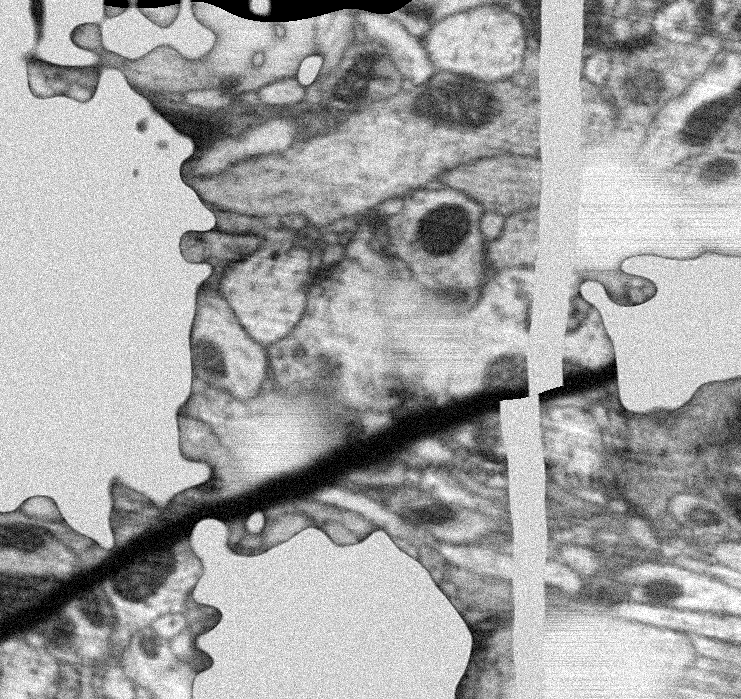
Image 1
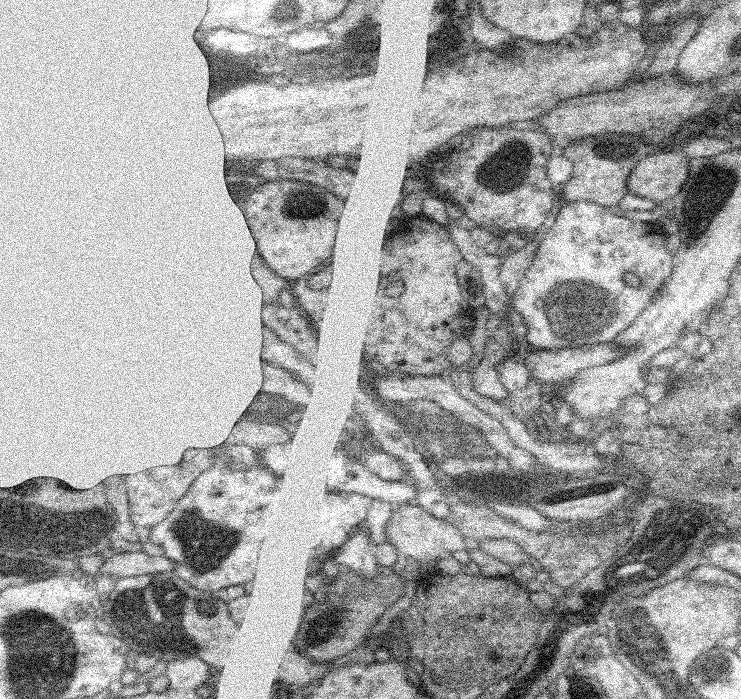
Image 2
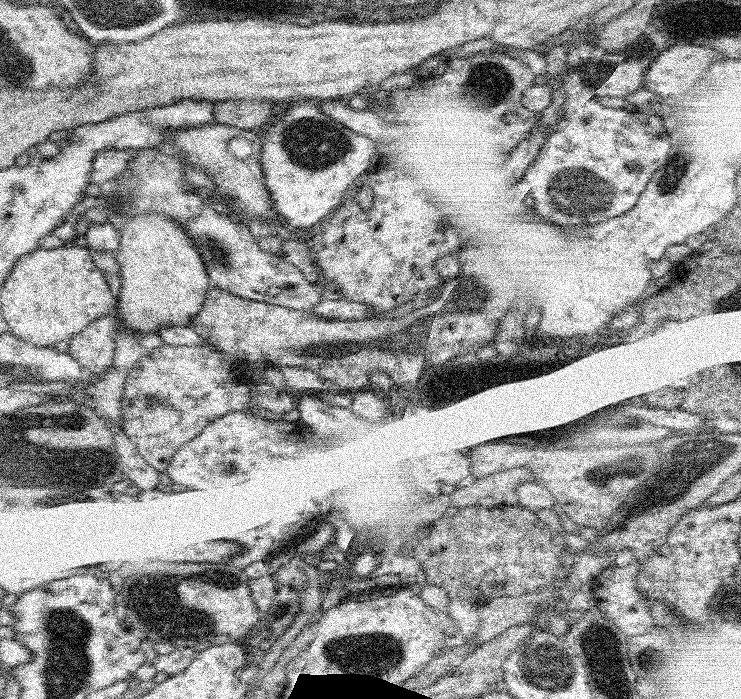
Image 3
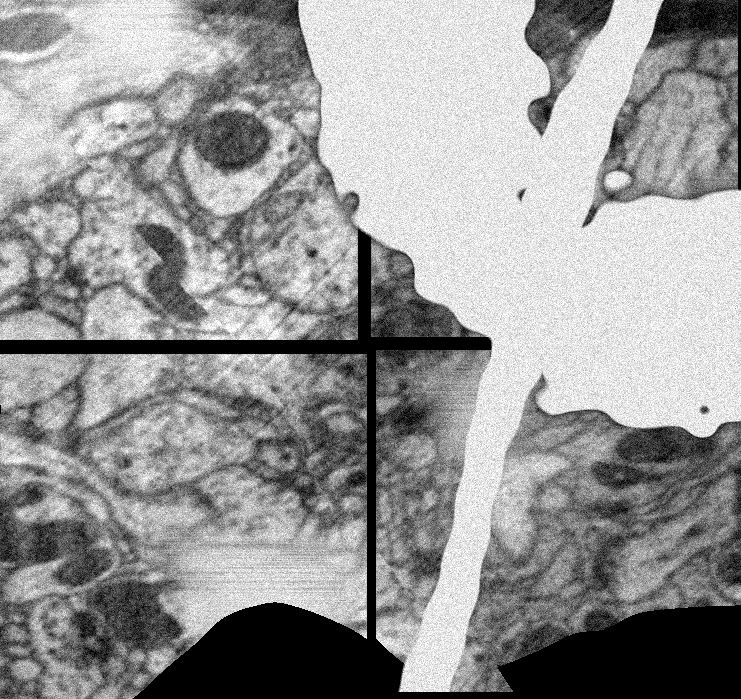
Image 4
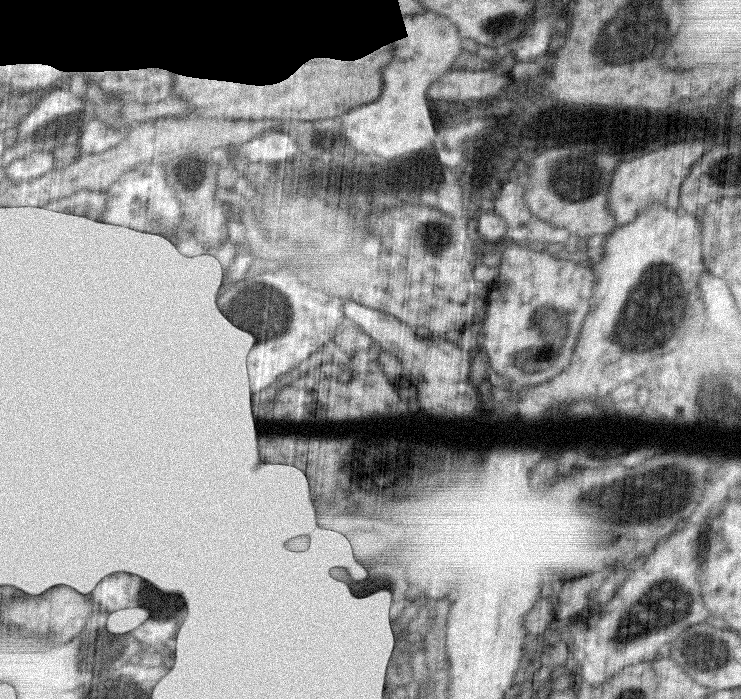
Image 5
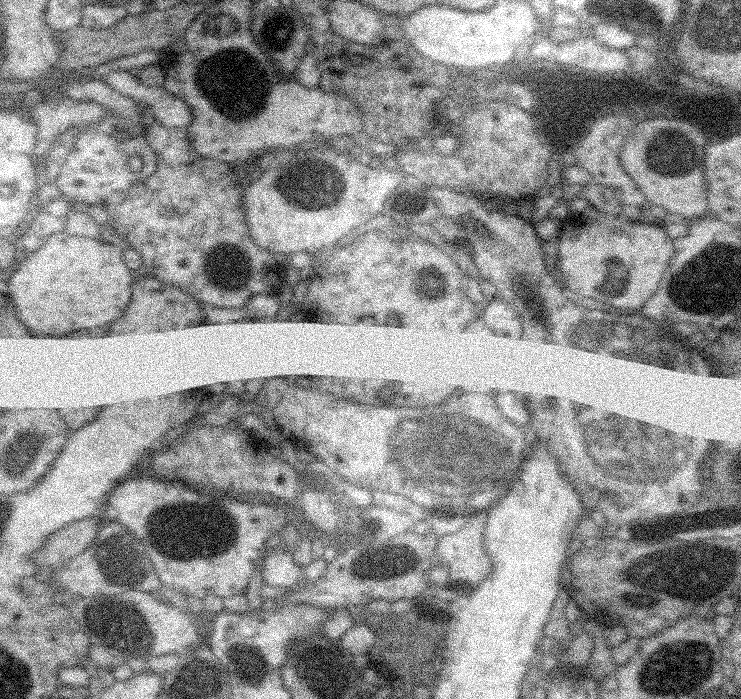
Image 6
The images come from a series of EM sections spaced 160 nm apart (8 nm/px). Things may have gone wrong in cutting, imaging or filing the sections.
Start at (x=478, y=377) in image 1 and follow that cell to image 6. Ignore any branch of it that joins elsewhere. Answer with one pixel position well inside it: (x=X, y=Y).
(x=606, y=259)

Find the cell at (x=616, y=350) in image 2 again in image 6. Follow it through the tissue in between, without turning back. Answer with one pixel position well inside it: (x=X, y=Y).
(x=503, y=321)

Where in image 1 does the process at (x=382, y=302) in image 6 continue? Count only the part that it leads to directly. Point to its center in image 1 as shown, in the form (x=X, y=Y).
(x=342, y=319)

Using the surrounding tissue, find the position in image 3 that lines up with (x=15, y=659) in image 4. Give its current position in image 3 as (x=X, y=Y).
(x=31, y=644)

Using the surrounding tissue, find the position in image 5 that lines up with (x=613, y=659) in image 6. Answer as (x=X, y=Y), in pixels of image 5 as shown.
(x=597, y=607)

